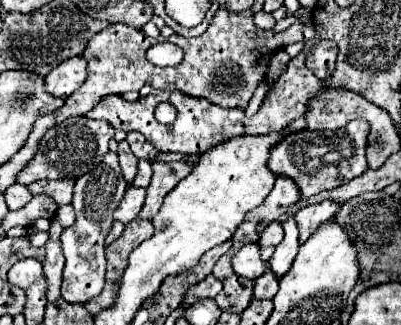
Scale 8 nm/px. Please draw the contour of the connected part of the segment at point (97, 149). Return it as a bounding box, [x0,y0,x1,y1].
[16,116,114,186]

